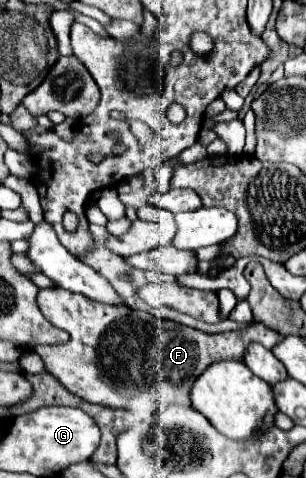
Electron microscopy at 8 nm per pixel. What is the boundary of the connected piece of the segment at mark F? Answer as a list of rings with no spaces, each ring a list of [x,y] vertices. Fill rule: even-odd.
[[[58,286],[42,288],[38,292],[38,306],[56,328],[70,334],[70,342],[66,344],[40,345],[33,349],[44,360],[46,372],[86,402],[108,408],[134,410],[148,396],[148,390],[164,382],[170,384],[172,404],[190,406],[192,384],[210,364],[222,360],[244,362],[246,348],[252,342],[272,350],[284,340],[282,334],[260,322],[250,322],[242,330],[206,334],[172,320],[160,320],[126,304],[102,304]]]

